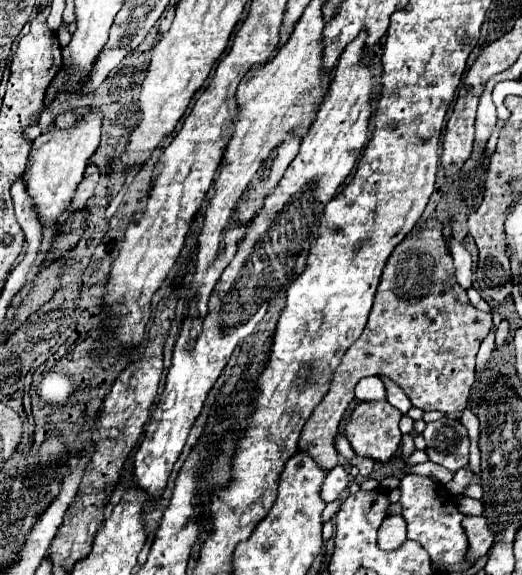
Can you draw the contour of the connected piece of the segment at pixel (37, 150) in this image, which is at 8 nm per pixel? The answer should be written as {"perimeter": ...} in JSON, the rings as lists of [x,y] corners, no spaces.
{"perimeter":[[[88,113],[84,115],[84,121],[76,123],[68,131],[50,129],[48,133],[42,133],[34,139],[22,179],[42,227],[58,225],[64,211],[70,207],[72,195],[82,181],[84,169],[100,143],[100,121],[102,117],[98,113]]]}

